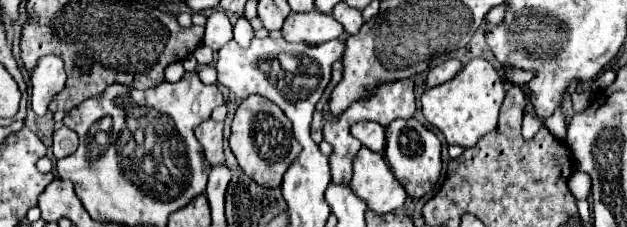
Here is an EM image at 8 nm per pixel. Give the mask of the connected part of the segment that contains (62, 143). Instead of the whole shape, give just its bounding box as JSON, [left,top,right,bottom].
[54,127,78,159]

